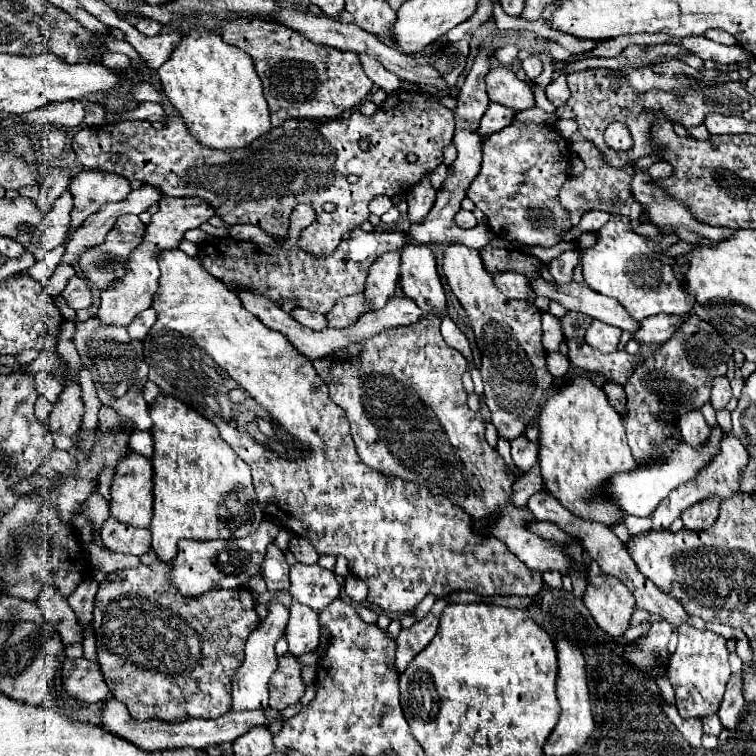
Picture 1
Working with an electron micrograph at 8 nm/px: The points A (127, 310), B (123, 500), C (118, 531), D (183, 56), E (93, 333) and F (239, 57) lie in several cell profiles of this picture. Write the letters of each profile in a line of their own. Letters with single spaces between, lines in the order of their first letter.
A
B
C
D F
E

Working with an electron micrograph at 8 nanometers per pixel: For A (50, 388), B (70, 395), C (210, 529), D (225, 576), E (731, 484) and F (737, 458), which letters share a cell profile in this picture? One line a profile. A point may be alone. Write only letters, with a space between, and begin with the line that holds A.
A
B
C
D
E F

